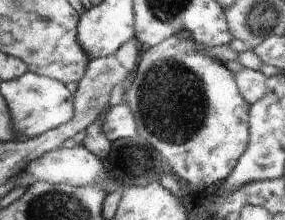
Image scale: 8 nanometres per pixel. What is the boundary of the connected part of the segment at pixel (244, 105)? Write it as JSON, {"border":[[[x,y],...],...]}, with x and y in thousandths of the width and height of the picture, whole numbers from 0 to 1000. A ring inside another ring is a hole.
{"border":[[[621,159],[579,177],[551,209],[530,209],[491,250],[474,355],[439,427],[484,618],[533,659],[621,809],[656,823],[681,895],[730,850],[786,827],[860,695],[874,645],[874,468],[846,441],[832,386],[818,377],[818,332],[789,314],[779,282],[712,250],[705,218],[677,177],[635,177]]]}

